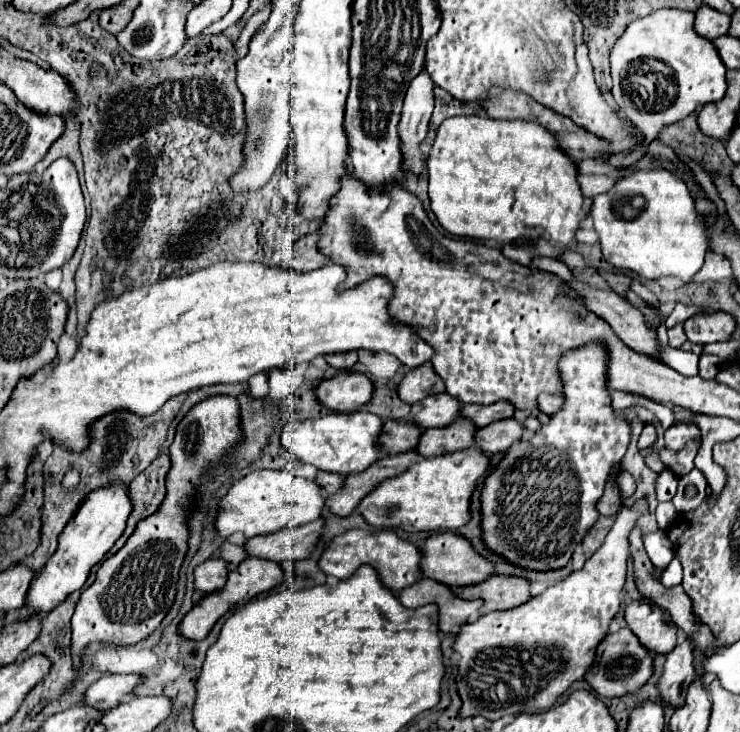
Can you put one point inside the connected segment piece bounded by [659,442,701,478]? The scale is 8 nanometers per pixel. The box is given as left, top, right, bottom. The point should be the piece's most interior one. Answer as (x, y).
(680, 463)

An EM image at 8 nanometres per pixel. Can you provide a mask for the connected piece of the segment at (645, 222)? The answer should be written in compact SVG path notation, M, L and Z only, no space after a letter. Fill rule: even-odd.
M667 170L625 174L609 192L593 198L589 214L599 234L603 258L615 268L631 270L649 280L675 276L691 282L703 266L705 252L709 250L705 226L695 214L685 182Z

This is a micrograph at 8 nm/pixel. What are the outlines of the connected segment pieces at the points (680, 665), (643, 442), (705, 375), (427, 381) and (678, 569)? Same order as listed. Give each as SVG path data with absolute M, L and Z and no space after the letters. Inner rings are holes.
M683 640L665 660L663 674L657 680L657 690L661 702L669 704L673 710L685 704L687 688L695 680L693 674L693 646L691 640Z
M645 424L643 432L641 432L641 436L639 436L639 450L653 446L655 440L657 440L657 430L655 430L655 426L653 426L653 424Z
M701 354L701 358L699 358L699 376L703 380L715 380L721 366L723 366L723 360L719 360L717 356Z
M425 362L417 370L407 370L405 378L397 386L397 394L403 402L413 404L425 396L445 392L445 382L437 378L431 362Z
M674 558L667 566L665 571L663 571L660 581L667 589L669 589L672 588L673 586L681 584L682 579L683 579L682 565L680 564L678 558Z

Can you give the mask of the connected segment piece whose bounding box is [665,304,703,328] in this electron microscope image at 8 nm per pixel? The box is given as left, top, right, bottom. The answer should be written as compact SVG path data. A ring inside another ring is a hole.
M677 304L675 306L675 310L671 312L671 316L667 318L667 328L673 328L675 324L679 324L679 322L685 322L687 318L691 318L691 316L695 316L695 314L701 314L703 312L703 308L699 308L699 306L685 306L685 304Z

